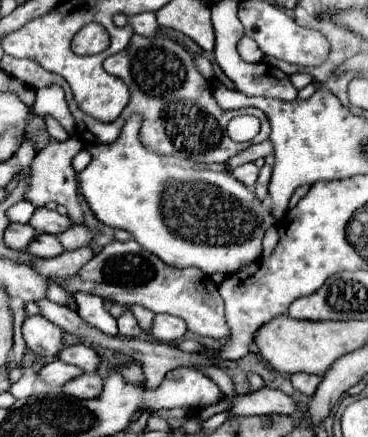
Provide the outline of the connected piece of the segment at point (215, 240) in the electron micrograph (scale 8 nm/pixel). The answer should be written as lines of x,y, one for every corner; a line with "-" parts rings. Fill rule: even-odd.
131,114
131,116
125,120
125,124
123,124
121,136
119,136
113,144
91,144
91,146
87,146
87,150
89,150
89,154
91,154
93,158
91,158
91,164
89,164
85,170
79,172
79,188
81,188
81,194
87,198
89,206
93,208
95,216
97,216
103,224
107,224
107,226
129,230
129,232
135,236
135,240
137,240
139,244
143,244
145,250
153,252
153,254
159,256
163,262
167,262
167,264
171,264
171,266
175,266
175,268
195,266
195,268
199,268
199,270
203,270
203,272
207,272
207,274
213,274
213,272
233,274
233,272
237,272
237,270
241,268
241,264
249,264
249,262
257,260
257,258
261,256
261,252
263,252
263,248
261,248
263,234
267,232
269,226
275,224
275,218
273,218
273,214
271,214
269,210
265,210
265,208
261,206
261,202
257,200
257,196
253,194
253,190
247,188
245,184
241,184
239,180
235,180
229,172
185,170
185,168
181,168
181,166
177,166
177,164
167,164
167,162
163,164
163,160
159,158
159,154
147,150
147,148
139,142
139,130
141,130
141,126
143,126
143,116

